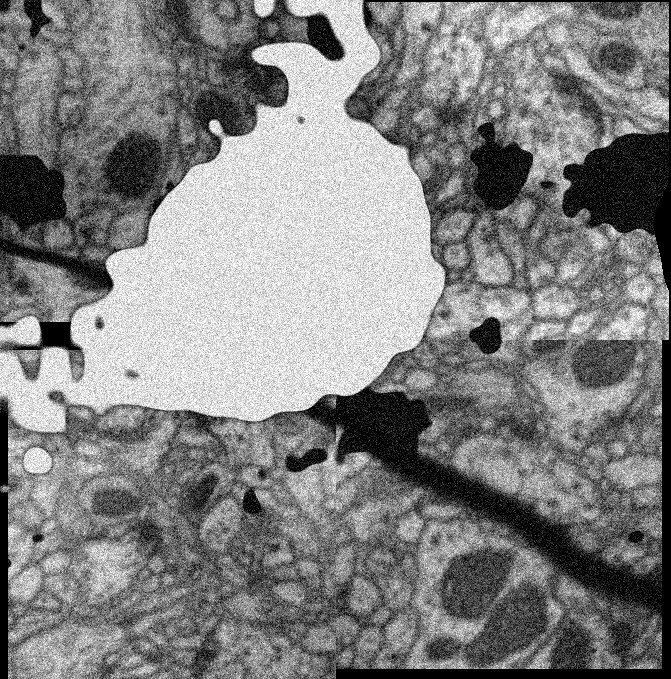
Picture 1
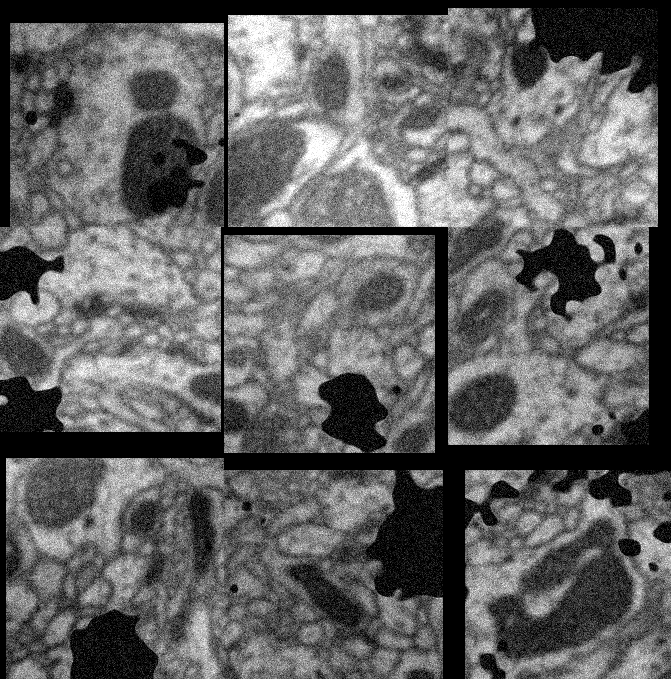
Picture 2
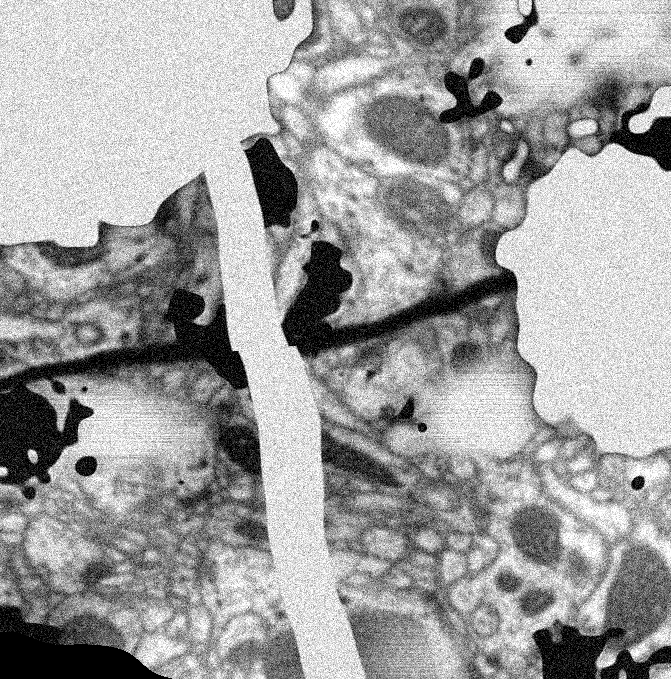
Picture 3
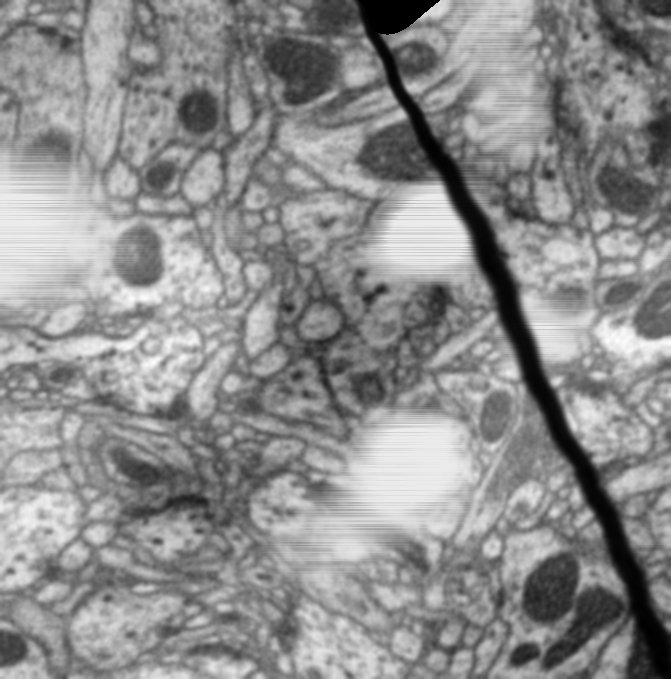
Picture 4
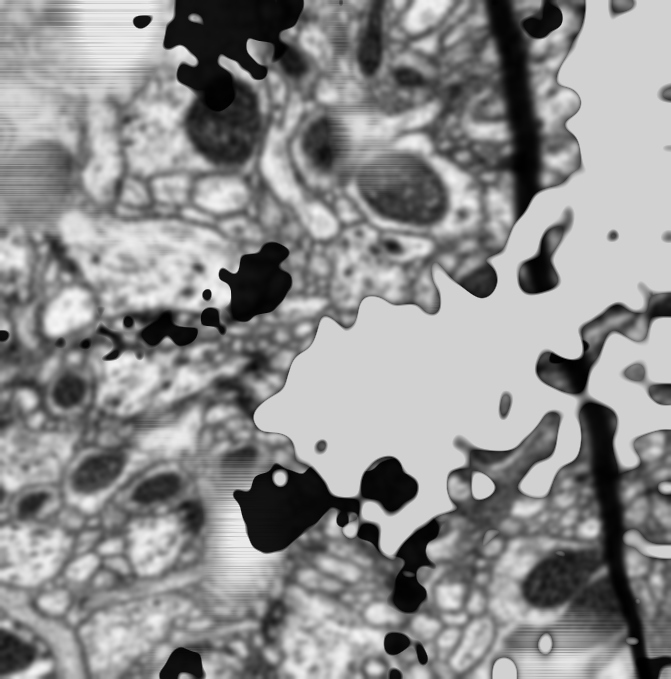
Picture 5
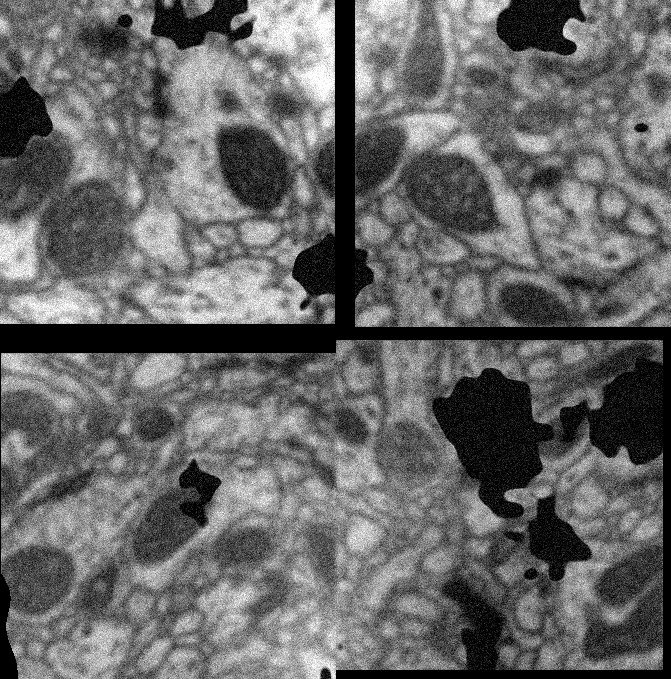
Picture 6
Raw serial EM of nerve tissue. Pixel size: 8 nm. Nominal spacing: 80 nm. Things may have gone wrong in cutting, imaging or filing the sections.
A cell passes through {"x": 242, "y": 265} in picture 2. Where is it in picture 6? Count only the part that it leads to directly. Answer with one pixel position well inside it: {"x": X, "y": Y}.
{"x": 373, "y": 231}

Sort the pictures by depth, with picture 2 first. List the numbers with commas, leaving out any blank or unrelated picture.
2, 6, 5, 1, 4, 3

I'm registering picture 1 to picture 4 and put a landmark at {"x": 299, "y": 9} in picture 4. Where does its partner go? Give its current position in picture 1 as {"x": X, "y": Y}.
{"x": 222, "y": 64}

